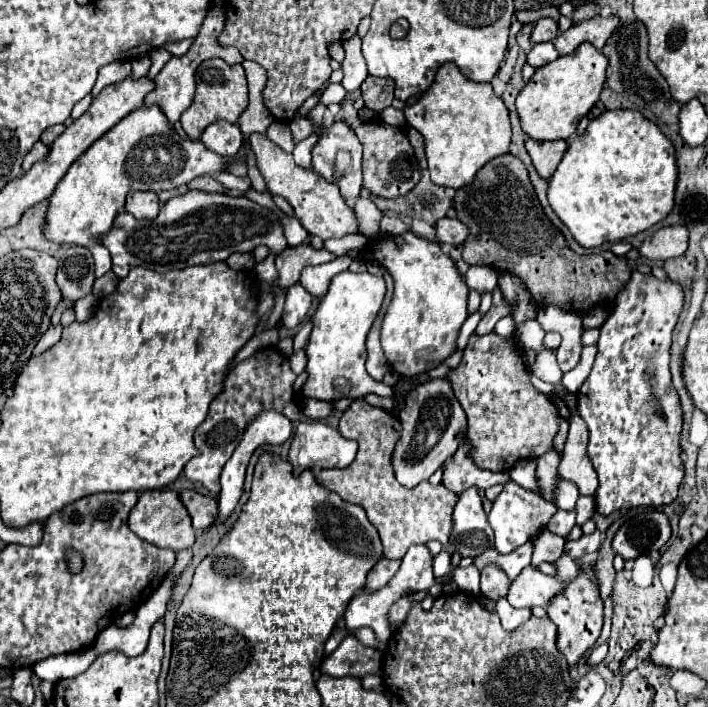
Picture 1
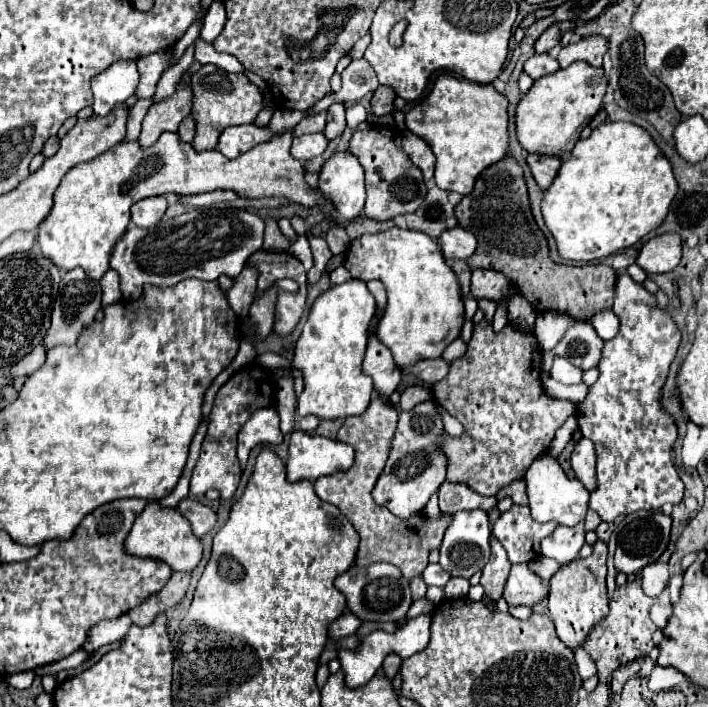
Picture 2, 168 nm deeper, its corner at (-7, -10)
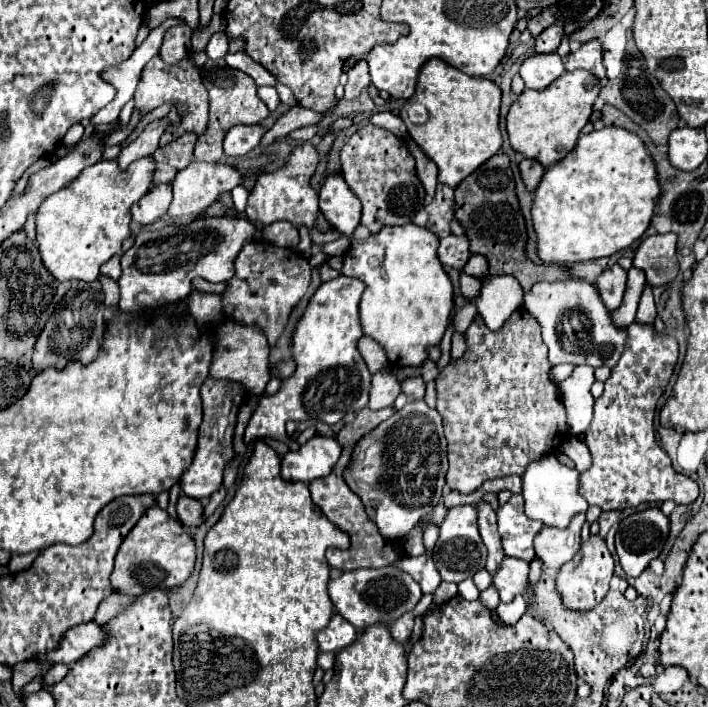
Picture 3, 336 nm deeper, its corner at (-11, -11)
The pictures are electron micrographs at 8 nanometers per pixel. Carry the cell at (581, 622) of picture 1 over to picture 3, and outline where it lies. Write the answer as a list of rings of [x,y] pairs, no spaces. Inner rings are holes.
[[[591,535],[589,541],[583,541],[583,547],[571,563],[565,563],[557,575],[557,593],[563,605],[571,611],[591,611],[609,591],[609,581],[613,577],[613,557],[599,535]]]

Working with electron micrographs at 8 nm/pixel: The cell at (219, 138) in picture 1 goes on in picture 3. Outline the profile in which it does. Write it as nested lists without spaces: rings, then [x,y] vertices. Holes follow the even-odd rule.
[[[235,125],[225,135],[225,155],[227,157],[245,157],[251,149],[255,149],[267,127],[263,125]]]

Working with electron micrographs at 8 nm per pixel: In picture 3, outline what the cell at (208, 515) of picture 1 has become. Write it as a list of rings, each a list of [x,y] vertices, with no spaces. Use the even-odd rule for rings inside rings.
[[[181,495],[177,501],[177,517],[187,529],[199,529],[205,523],[205,513],[203,505],[197,499],[191,499],[187,495]]]

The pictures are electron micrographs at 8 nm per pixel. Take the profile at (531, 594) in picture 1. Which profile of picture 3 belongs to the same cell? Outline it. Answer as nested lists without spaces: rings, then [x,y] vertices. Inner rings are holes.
[[[505,557],[499,571],[493,577],[493,583],[499,589],[499,597],[503,603],[513,601],[517,595],[525,595],[531,587],[529,583],[529,565],[521,559]]]

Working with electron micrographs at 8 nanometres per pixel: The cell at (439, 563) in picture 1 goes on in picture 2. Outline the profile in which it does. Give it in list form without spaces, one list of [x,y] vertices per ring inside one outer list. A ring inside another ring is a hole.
[[[429,564],[421,576],[427,586],[439,586],[439,588],[443,588],[447,584],[447,580],[451,578],[439,564]]]

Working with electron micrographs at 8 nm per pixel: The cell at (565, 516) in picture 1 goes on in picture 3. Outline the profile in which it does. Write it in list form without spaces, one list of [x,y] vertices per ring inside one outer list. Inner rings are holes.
[[[577,515],[571,521],[571,527],[557,529],[545,527],[535,537],[535,553],[543,561],[545,569],[559,569],[567,561],[575,557],[581,549],[581,527],[585,523],[585,515]]]

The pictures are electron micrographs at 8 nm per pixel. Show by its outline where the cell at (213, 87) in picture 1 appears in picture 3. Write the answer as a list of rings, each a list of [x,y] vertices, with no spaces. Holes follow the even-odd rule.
[[[209,59],[203,65],[203,69],[201,69],[201,79],[203,79],[203,85],[205,85],[207,93],[209,93],[209,123],[207,123],[207,131],[197,139],[195,161],[217,163],[223,157],[221,145],[223,145],[225,133],[233,125],[261,123],[269,115],[269,109],[257,97],[257,85],[255,85],[255,81],[249,75],[243,75],[241,71],[233,71],[231,67],[227,67],[223,63],[223,59],[219,59],[219,61],[211,61]]]

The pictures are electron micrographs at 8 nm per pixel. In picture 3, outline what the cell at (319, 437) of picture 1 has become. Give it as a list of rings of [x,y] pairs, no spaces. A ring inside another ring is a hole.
[[[313,437],[297,451],[289,451],[283,457],[281,475],[287,481],[309,483],[319,477],[327,477],[341,457],[341,445],[331,437]]]

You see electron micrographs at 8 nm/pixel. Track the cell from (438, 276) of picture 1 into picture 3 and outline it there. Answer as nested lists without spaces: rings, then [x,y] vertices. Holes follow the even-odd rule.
[[[407,223],[401,227],[383,227],[379,233],[365,239],[351,241],[349,251],[343,255],[341,275],[357,277],[367,285],[361,299],[361,325],[363,333],[375,339],[387,353],[387,359],[395,367],[421,365],[429,353],[427,349],[439,345],[453,313],[453,283],[445,273],[439,255],[439,239],[425,227]]]

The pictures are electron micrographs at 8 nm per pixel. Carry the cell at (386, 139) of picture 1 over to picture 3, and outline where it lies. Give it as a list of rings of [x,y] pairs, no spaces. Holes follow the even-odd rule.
[[[373,123],[359,127],[341,149],[341,171],[347,185],[359,195],[363,203],[361,223],[379,233],[385,225],[405,225],[411,223],[413,215],[425,203],[425,189],[415,171],[415,159],[407,151],[403,139],[395,137],[391,131],[379,129]]]

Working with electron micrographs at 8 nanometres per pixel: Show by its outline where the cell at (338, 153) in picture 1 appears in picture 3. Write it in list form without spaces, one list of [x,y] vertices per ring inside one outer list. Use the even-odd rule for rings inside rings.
[[[331,173],[325,179],[319,193],[319,207],[331,227],[343,235],[351,235],[361,221],[361,201],[349,189],[341,173]]]

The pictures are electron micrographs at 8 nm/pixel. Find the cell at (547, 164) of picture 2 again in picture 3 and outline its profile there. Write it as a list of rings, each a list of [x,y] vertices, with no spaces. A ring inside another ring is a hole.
[[[523,159],[519,163],[519,169],[521,169],[521,175],[523,175],[523,181],[525,181],[527,189],[533,193],[541,183],[545,167],[539,165],[539,161],[535,161],[535,159]]]

